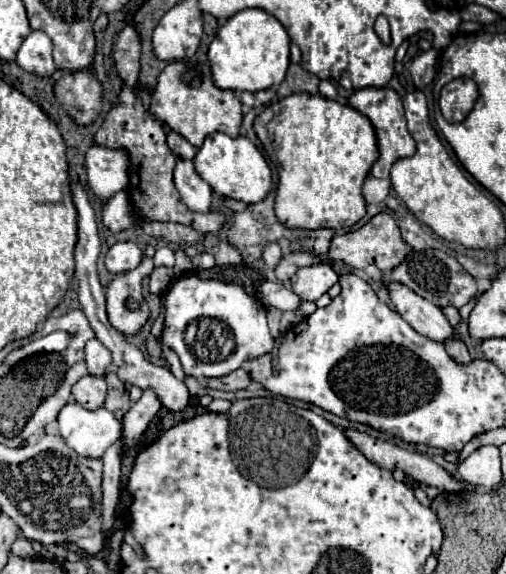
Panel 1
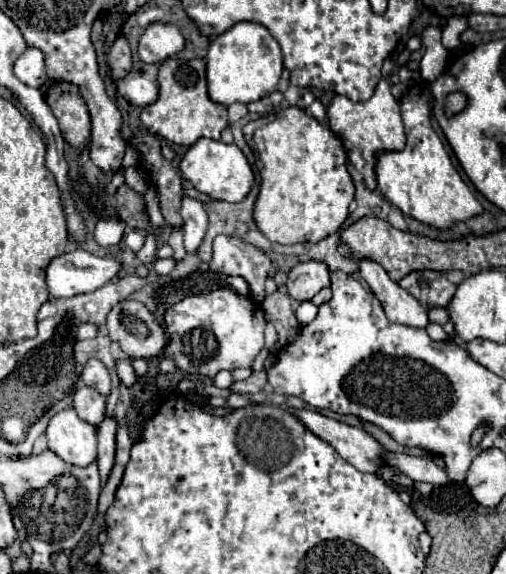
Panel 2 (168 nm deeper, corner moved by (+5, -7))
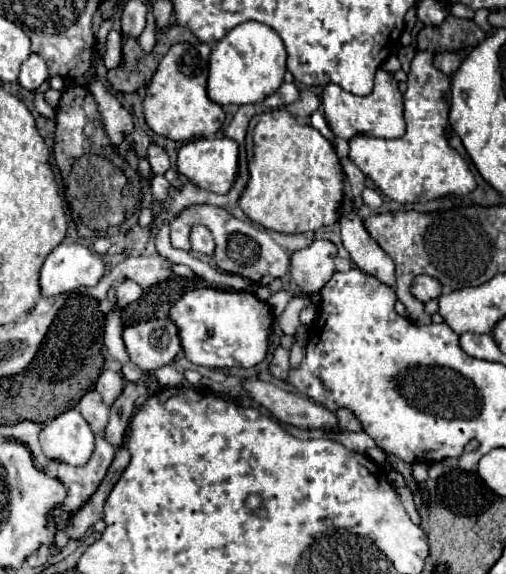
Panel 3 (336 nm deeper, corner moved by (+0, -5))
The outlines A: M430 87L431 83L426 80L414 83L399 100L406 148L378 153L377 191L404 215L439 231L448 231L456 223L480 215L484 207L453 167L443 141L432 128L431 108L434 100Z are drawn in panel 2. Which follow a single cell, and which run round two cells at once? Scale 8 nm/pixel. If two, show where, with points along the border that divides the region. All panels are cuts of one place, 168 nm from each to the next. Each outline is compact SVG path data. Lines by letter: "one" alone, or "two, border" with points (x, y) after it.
A: one

